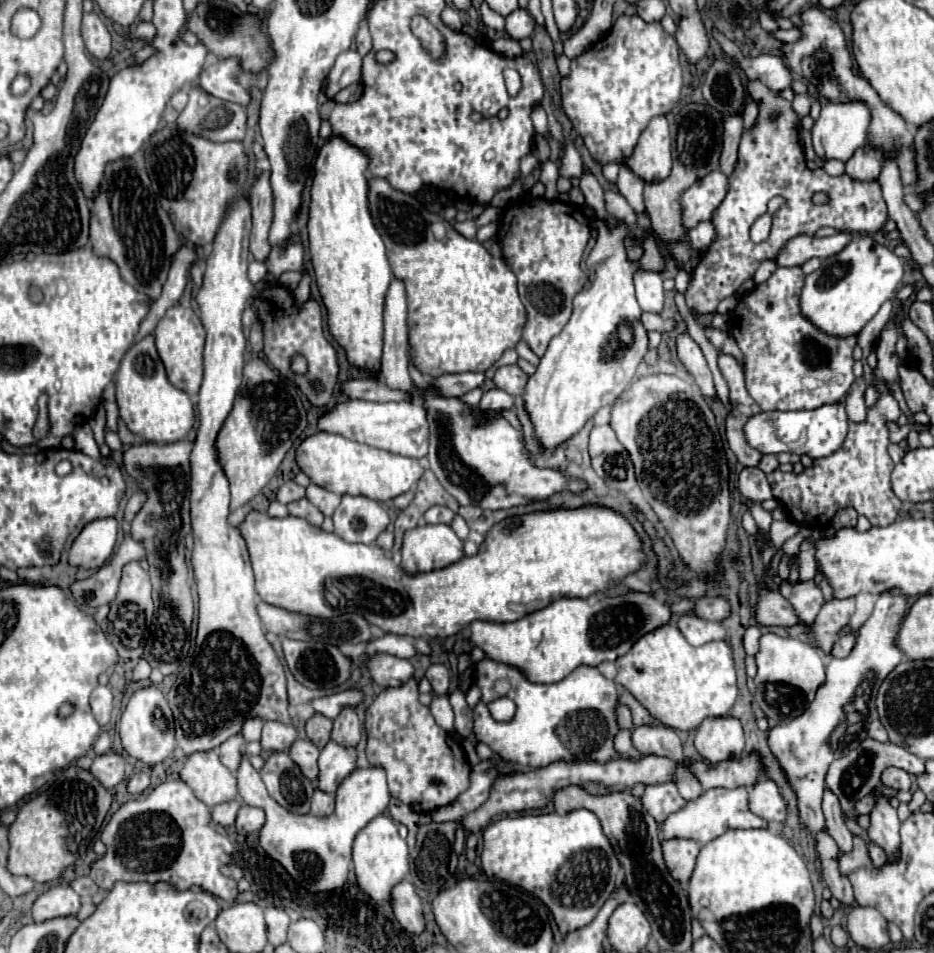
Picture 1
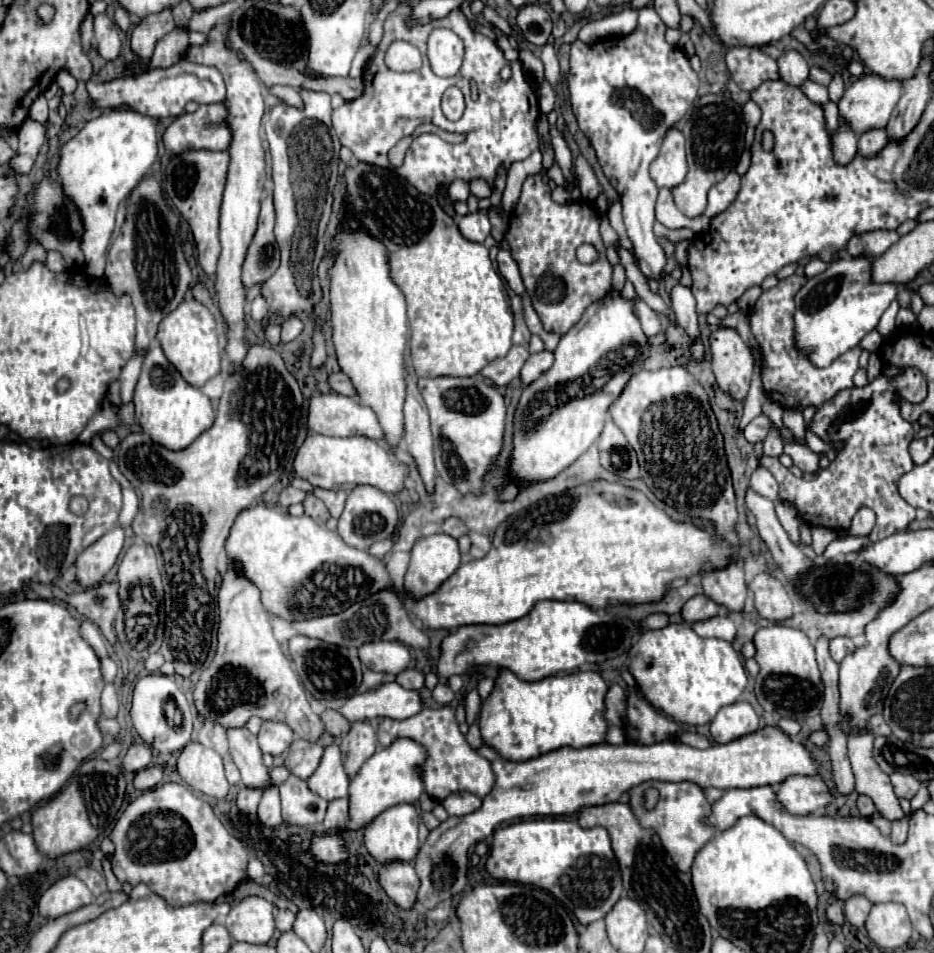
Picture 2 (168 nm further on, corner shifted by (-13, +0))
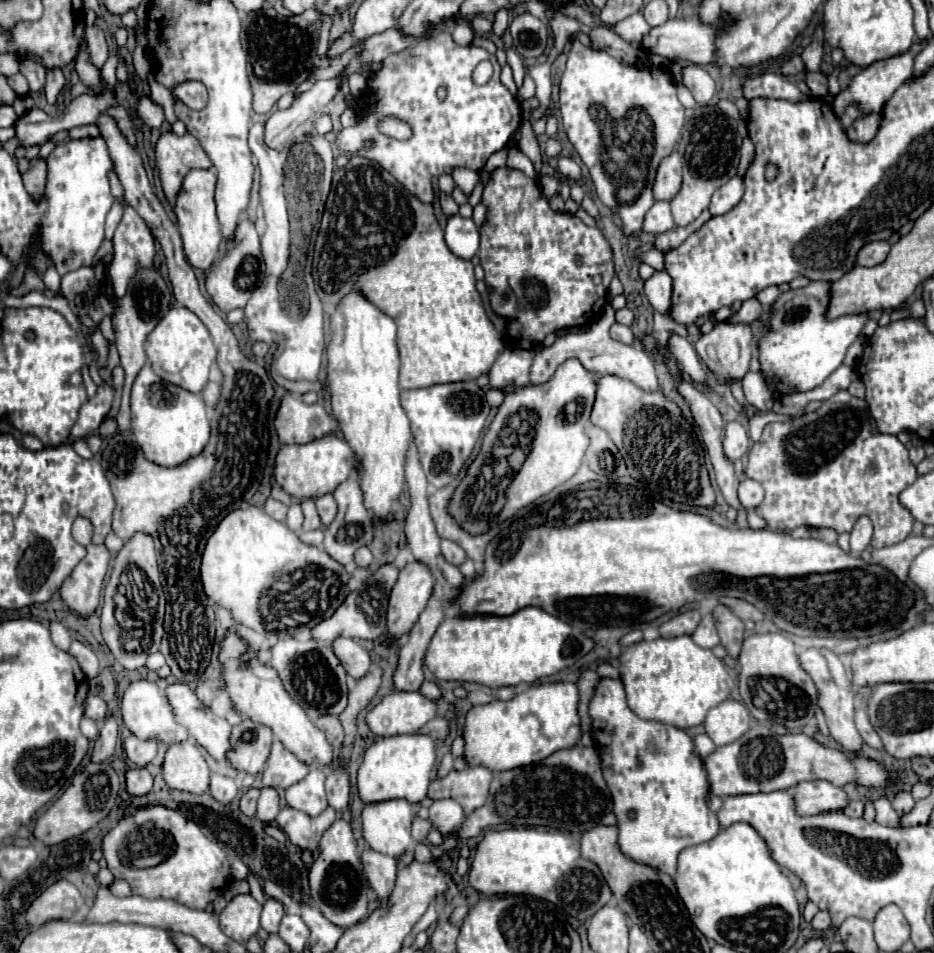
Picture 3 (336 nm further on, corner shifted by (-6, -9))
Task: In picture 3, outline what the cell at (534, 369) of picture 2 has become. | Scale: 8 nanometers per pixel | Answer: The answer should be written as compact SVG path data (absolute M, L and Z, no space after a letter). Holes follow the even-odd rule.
M610 304L604 306L600 318L592 324L592 330L586 332L578 332L578 334L566 334L562 338L556 338L556 342L550 348L542 348L536 352L532 368L530 368L530 384L544 384L552 378L554 370L566 360L566 358L578 358L584 368L598 372L598 374L614 374L620 376L624 380L632 380L636 386L644 388L644 390L658 390L658 380L656 380L656 372L654 366L650 362L650 358L644 354L644 350L636 348L636 346L626 346L620 344L616 340L610 338L608 330L614 324L614 310Z

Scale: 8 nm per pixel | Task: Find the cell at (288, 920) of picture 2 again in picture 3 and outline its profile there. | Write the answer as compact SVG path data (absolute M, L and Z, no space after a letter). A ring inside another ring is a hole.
M268 898L266 904L264 904L264 912L262 912L260 926L262 926L268 934L276 934L282 916L284 916L284 906L282 906L282 902L280 902L280 900L274 900L274 898Z

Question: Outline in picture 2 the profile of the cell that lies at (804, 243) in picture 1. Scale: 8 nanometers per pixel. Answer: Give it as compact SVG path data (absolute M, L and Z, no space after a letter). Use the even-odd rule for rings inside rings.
M869 231L869 233L863 233L863 235L855 235L849 241L847 253L851 257L871 255L871 259L873 259L873 257L883 255L897 241L899 241L897 231Z

